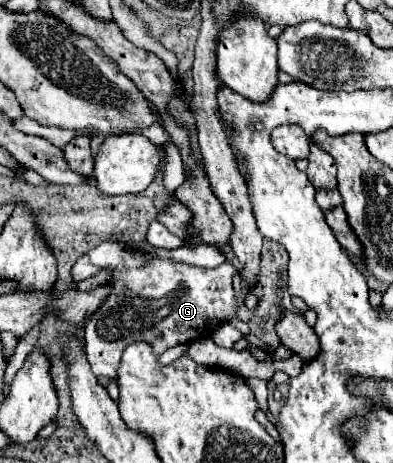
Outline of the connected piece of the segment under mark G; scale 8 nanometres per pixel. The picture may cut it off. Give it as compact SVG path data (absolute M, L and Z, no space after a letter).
M106 240L98 244L96 248L92 248L86 256L82 256L74 264L72 276L76 282L80 282L84 278L96 276L102 270L110 270L110 278L108 278L110 294L100 304L100 308L88 318L84 326L84 348L86 348L86 358L90 362L94 376L106 376L110 380L116 380L120 358L128 344L146 342L152 346L152 352L162 354L176 344L210 336L214 328L218 328L230 316L236 314L236 296L232 290L232 278L238 268L232 262L224 262L218 268L200 268L200 266L192 266L184 262L174 262L168 258L158 258L148 252L138 252L136 248L130 248L124 242Z

